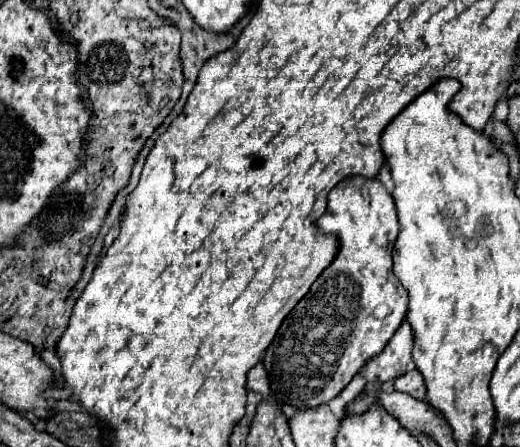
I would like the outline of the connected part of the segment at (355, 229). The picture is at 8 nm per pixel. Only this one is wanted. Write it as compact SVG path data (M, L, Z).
M352 177L340 183L328 195L328 211L322 219L318 219L316 225L324 233L338 235L340 251L332 265L314 281L308 295L284 319L274 341L268 345L260 359L270 377L272 393L280 403L288 403L296 409L320 407L334 399L354 379L364 363L366 367L360 371L360 375L366 379L366 383L386 383L404 375L408 363L412 361L412 331L404 321L408 309L408 293L404 287L400 287L400 281L392 273L392 247L396 243L396 235L400 233L400 223L390 193L378 179Z

